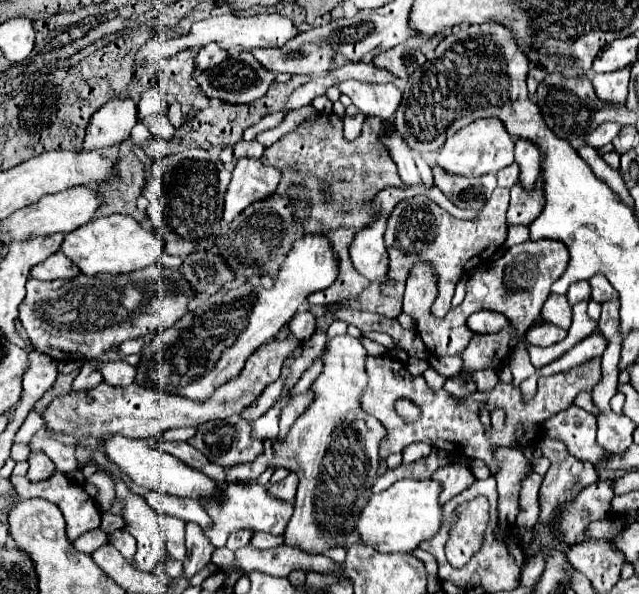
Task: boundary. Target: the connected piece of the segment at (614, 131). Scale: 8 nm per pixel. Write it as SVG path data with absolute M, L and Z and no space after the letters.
M602 123L602 125L598 125L590 135L586 135L584 141L586 141L588 145L592 145L594 149L598 149L598 147L610 143L610 141L620 133L620 129L622 129L620 123Z

